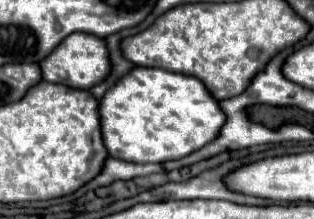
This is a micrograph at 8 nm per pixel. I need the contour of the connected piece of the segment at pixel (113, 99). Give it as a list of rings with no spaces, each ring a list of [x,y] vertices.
[[[134,68],[100,100],[102,136],[112,158],[156,162],[184,158],[218,138],[226,116],[202,80],[156,68]]]

